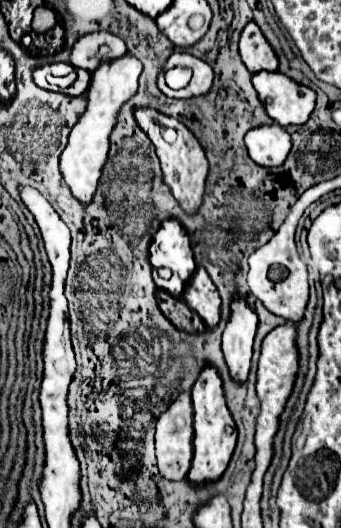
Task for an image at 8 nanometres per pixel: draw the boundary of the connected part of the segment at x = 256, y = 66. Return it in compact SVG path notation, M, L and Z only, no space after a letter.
M250 21L240 35L240 57L250 73L278 69L278 57L274 49L254 21Z

